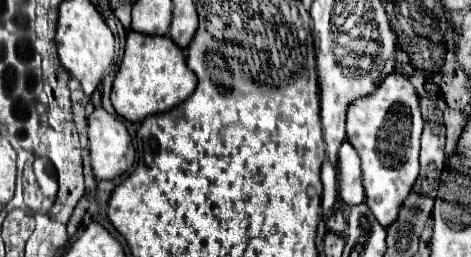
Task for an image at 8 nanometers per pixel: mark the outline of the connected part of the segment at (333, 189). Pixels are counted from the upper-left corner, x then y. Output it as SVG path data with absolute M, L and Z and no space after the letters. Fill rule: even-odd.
M327 158L321 166L323 166L321 168L321 184L323 184L321 206L323 206L323 214L327 214L331 210L331 206L335 204L335 198L337 198L337 170Z

